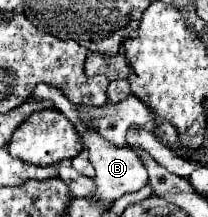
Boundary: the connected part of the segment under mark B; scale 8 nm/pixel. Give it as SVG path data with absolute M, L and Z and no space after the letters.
M93 131L81 133L81 143L89 149L89 161L95 167L93 181L97 185L97 193L91 197L91 201L115 201L115 199L123 197L125 193L133 193L133 191L139 191L141 187L145 187L147 171L131 147L115 147L115 145L107 143L99 133L93 133Z

